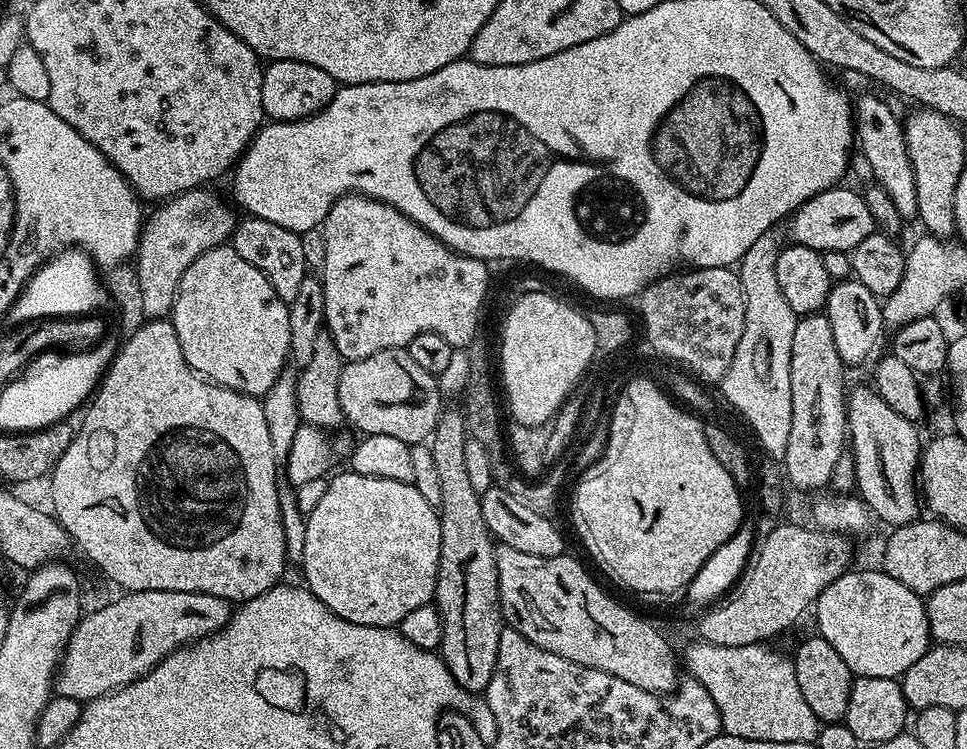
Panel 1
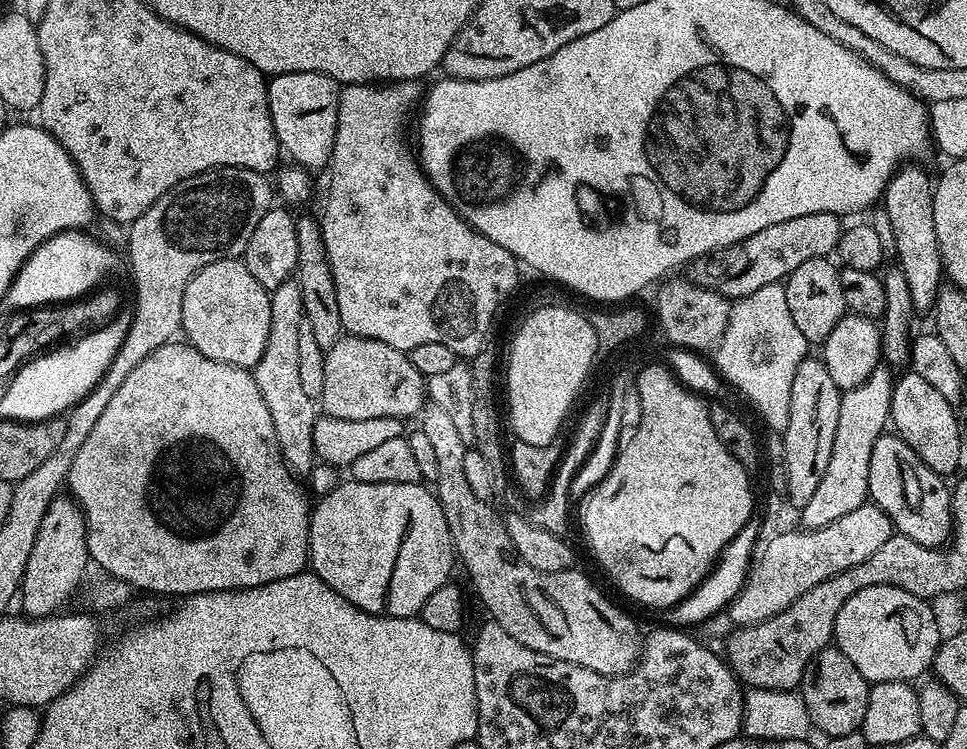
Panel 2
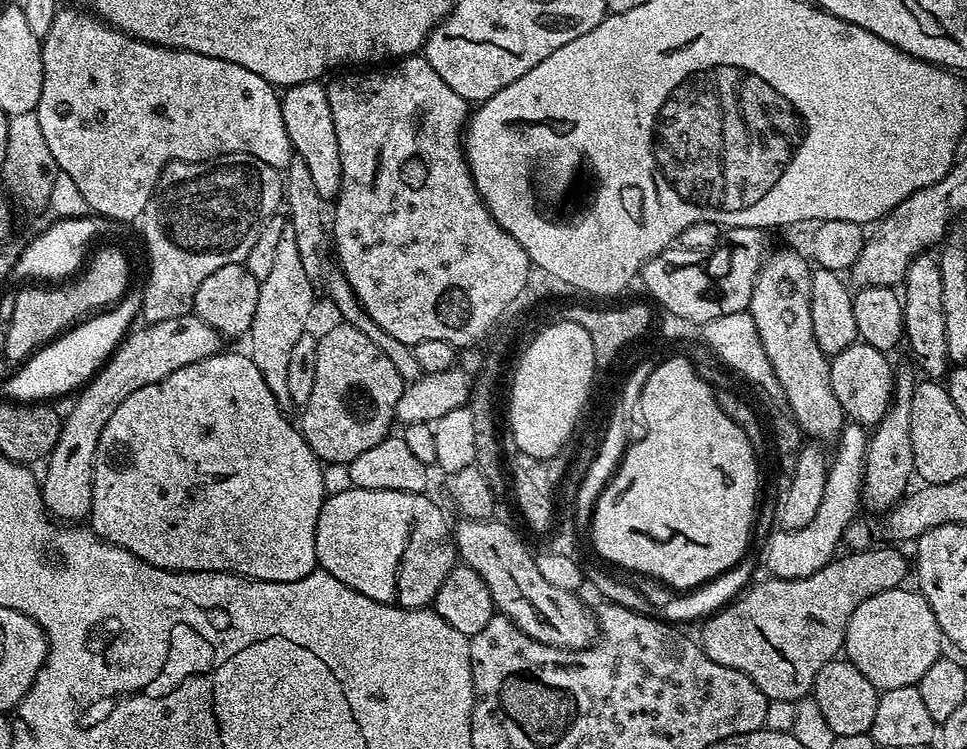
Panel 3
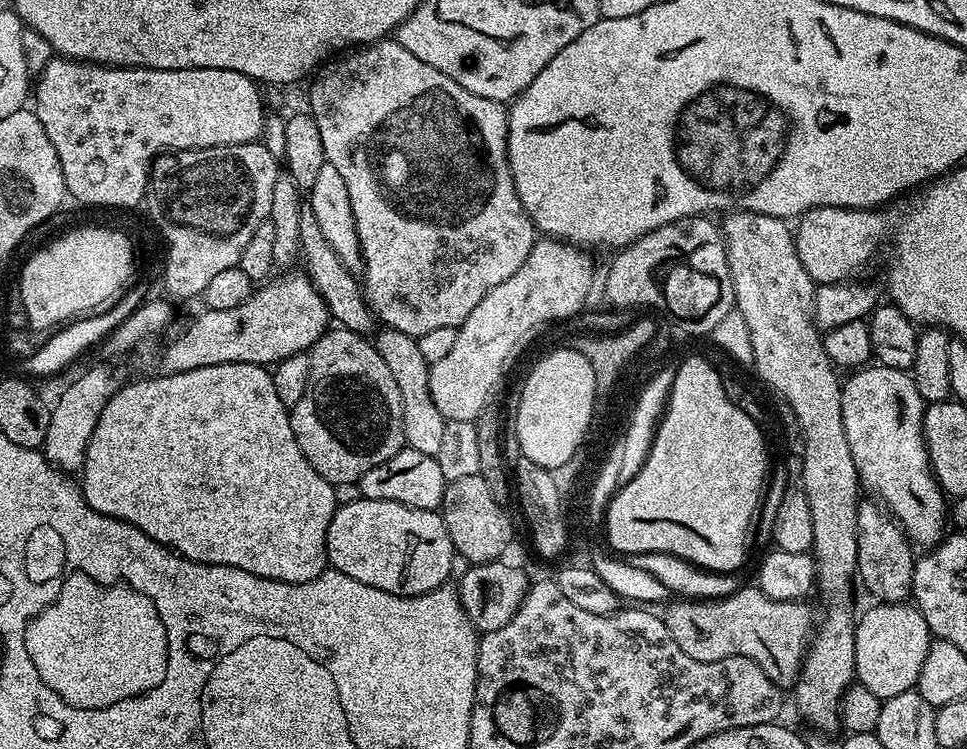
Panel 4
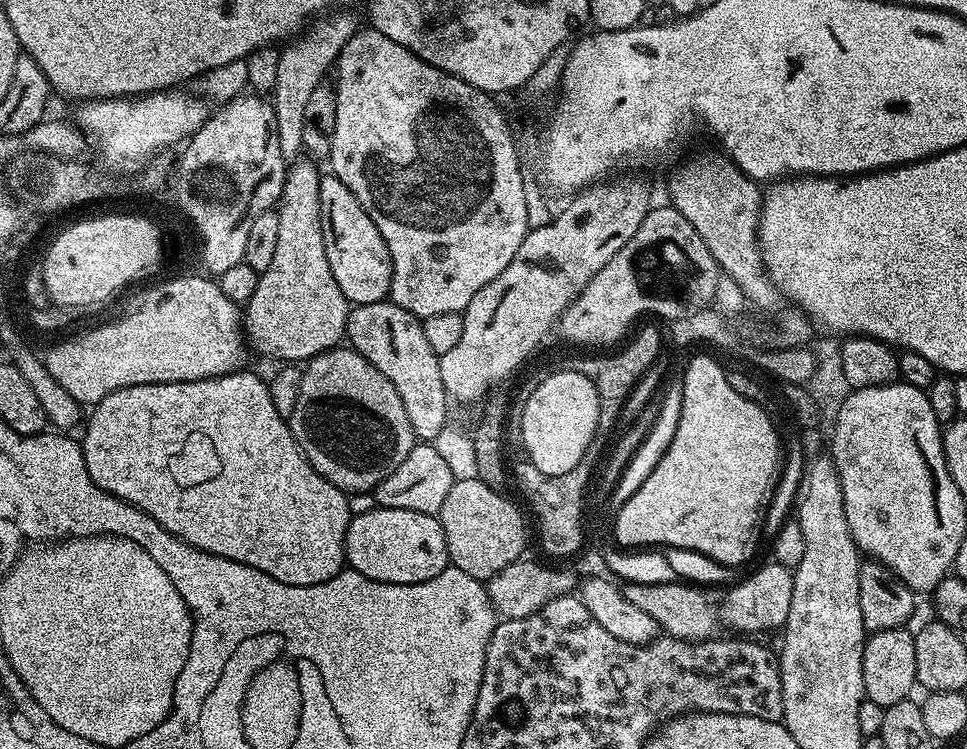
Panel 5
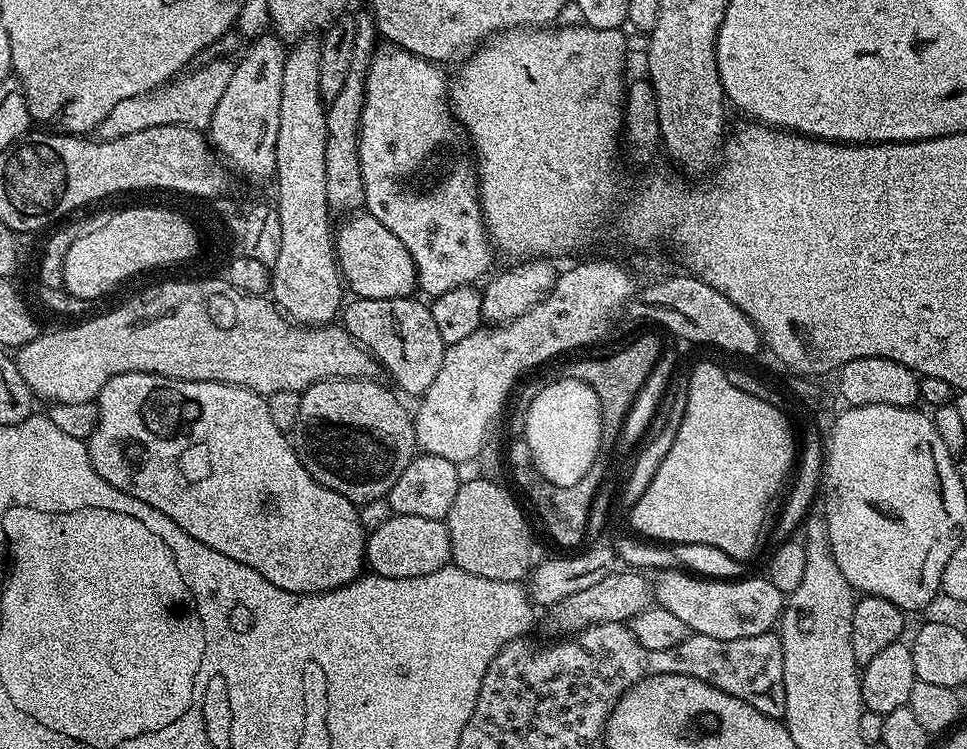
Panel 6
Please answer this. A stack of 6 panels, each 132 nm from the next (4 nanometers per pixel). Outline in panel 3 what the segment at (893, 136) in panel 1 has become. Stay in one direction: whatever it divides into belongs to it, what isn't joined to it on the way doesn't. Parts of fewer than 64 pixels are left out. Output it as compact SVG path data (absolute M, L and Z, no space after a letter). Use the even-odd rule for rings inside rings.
M935 255L915 256L904 275L902 285L904 305L904 336L918 367L928 378L940 378L947 373L950 361L946 354L946 318L942 314L942 274Z

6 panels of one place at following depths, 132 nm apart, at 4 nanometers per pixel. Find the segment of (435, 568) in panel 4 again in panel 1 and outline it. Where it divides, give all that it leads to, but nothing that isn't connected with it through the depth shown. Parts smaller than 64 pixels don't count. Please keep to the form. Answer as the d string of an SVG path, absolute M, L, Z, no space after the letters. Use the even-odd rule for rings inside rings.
M351 470L338 472L328 480L326 494L322 494L322 499L318 501L318 506L314 506L314 510L307 513L305 519L305 550L302 561L305 581L303 580L303 583L308 591L313 592L330 611L338 614L338 618L346 618L346 622L354 622L358 626L378 626L379 628L399 626L402 618L406 618L406 614L410 614L410 610L418 610L418 606L433 603L436 595L438 558L442 550L439 511L429 502L426 502L425 498L422 498L422 494L418 492L412 483L394 482L390 478L370 478Z

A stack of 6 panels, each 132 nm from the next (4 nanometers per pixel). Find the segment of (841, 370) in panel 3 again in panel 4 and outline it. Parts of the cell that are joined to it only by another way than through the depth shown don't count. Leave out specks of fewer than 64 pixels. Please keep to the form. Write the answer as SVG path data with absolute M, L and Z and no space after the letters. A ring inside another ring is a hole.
M865 366L853 371L849 380L843 381L842 426L846 426L846 442L850 442L850 458L858 470L861 489L875 498L900 523L913 545L935 546L944 539L946 529L944 520L949 519L949 505L944 505L946 493L940 489L939 482L932 475L928 461L928 451L924 448L924 410L925 403L914 386L911 375L902 368L881 368Z

